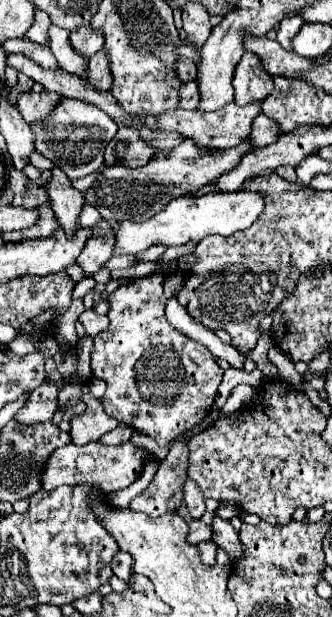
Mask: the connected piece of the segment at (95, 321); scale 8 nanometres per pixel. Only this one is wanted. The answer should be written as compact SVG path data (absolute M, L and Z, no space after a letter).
M94 308L84 310L84 312L80 314L80 318L78 318L78 320L84 324L86 334L88 334L88 336L92 336L92 338L94 338L98 332L102 332L104 328L108 328L108 324L110 324L108 316L100 316L100 314L96 314L96 310L94 310Z

